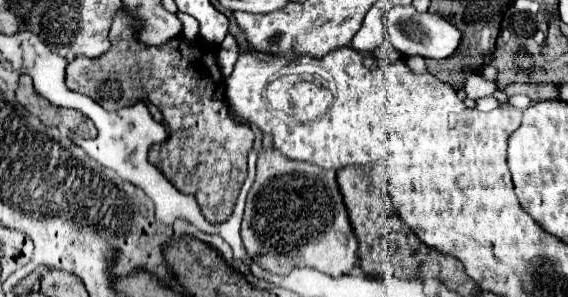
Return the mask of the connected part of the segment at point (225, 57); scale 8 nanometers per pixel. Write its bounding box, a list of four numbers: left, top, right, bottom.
[218,33,239,80]

